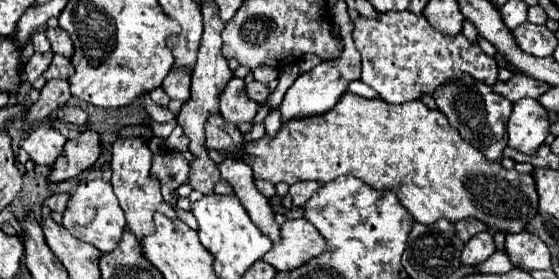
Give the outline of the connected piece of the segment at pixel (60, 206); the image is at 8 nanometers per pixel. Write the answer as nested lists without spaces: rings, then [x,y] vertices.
[[[54,195],[50,199],[46,199],[46,205],[52,209],[52,211],[60,211],[64,213],[66,211],[66,203],[68,203],[70,195]]]

